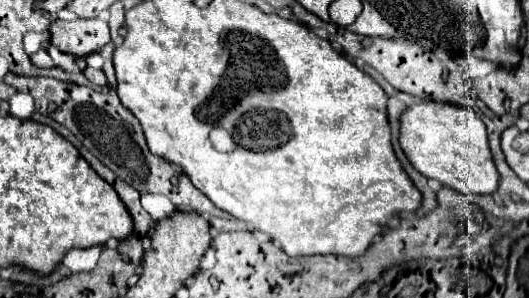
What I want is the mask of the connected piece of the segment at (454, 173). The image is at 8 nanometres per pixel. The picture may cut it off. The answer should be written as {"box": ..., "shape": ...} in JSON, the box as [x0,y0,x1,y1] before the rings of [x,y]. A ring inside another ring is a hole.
{"box":[401,102,499,194],"shape":[[[417,102],[401,116],[401,148],[411,164],[427,178],[441,180],[463,194],[493,194],[499,188],[499,172],[493,164],[483,120],[469,108],[455,104]]]}

